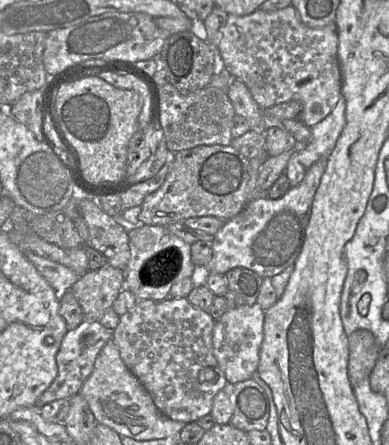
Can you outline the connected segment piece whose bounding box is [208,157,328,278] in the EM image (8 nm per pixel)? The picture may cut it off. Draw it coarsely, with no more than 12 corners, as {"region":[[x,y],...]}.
{"region":[[327,166],[254,196],[212,241],[208,272],[294,266]]}

